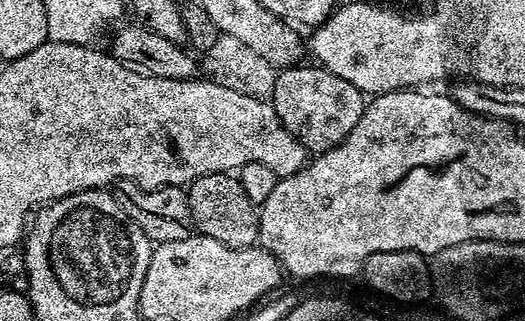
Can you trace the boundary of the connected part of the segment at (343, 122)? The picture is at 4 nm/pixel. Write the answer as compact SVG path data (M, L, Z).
M293 64L281 69L274 80L272 107L282 124L310 152L328 150L336 146L358 124L366 105L365 95L361 94L350 80L334 76L319 64L304 66Z

